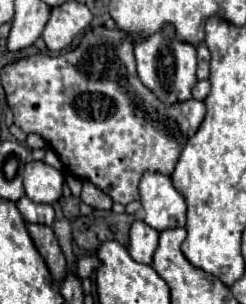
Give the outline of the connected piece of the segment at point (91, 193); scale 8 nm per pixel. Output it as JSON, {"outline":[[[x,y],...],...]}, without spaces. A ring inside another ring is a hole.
{"outline":[[[84,181],[84,189],[82,189],[80,199],[94,209],[110,209],[112,207],[112,199],[102,189],[92,185],[90,181]]]}

